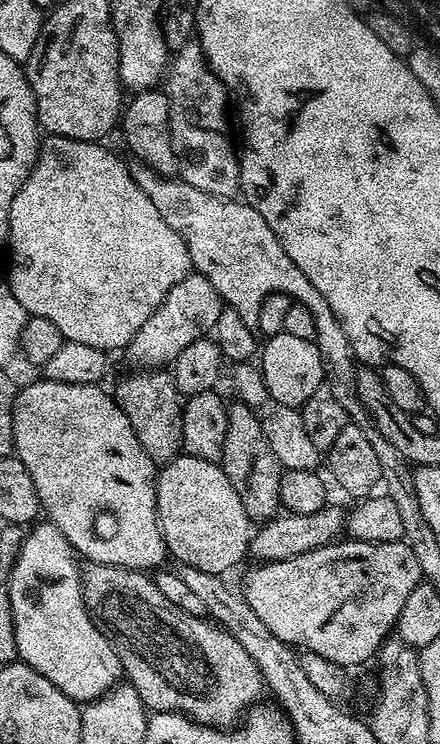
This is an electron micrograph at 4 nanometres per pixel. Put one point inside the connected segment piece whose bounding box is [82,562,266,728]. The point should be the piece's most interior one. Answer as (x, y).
(174, 668)

